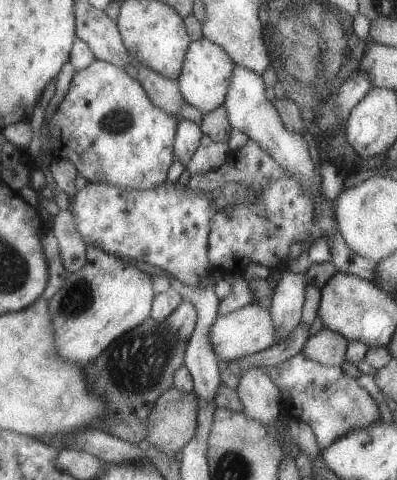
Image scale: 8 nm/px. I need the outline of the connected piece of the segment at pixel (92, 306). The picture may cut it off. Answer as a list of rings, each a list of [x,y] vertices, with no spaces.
[[[86,243],[87,263],[79,270],[70,273],[58,292],[49,299],[50,316],[53,318],[54,342],[57,355],[69,363],[87,365],[95,361],[107,349],[111,342],[128,331],[133,331],[143,321],[150,318],[152,303],[156,293],[152,286],[152,277],[137,267],[124,263],[113,254],[104,252],[94,243]]]

